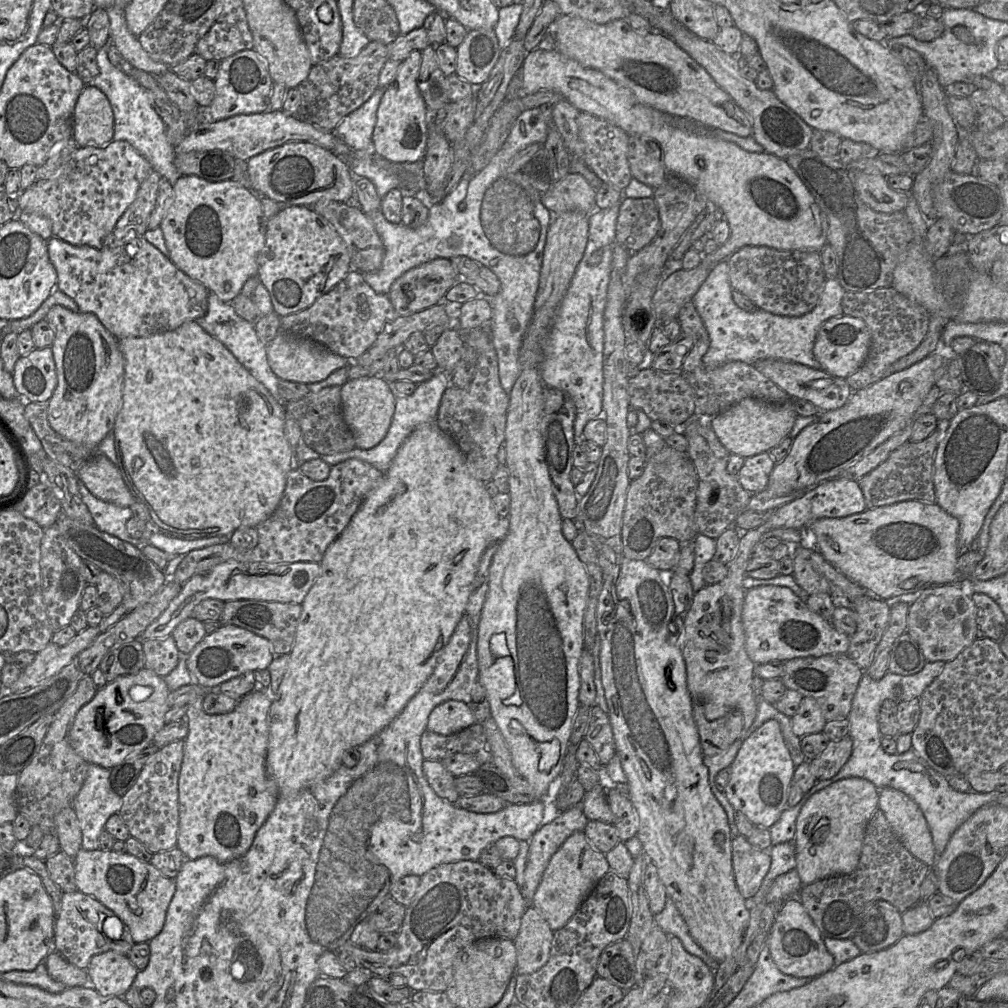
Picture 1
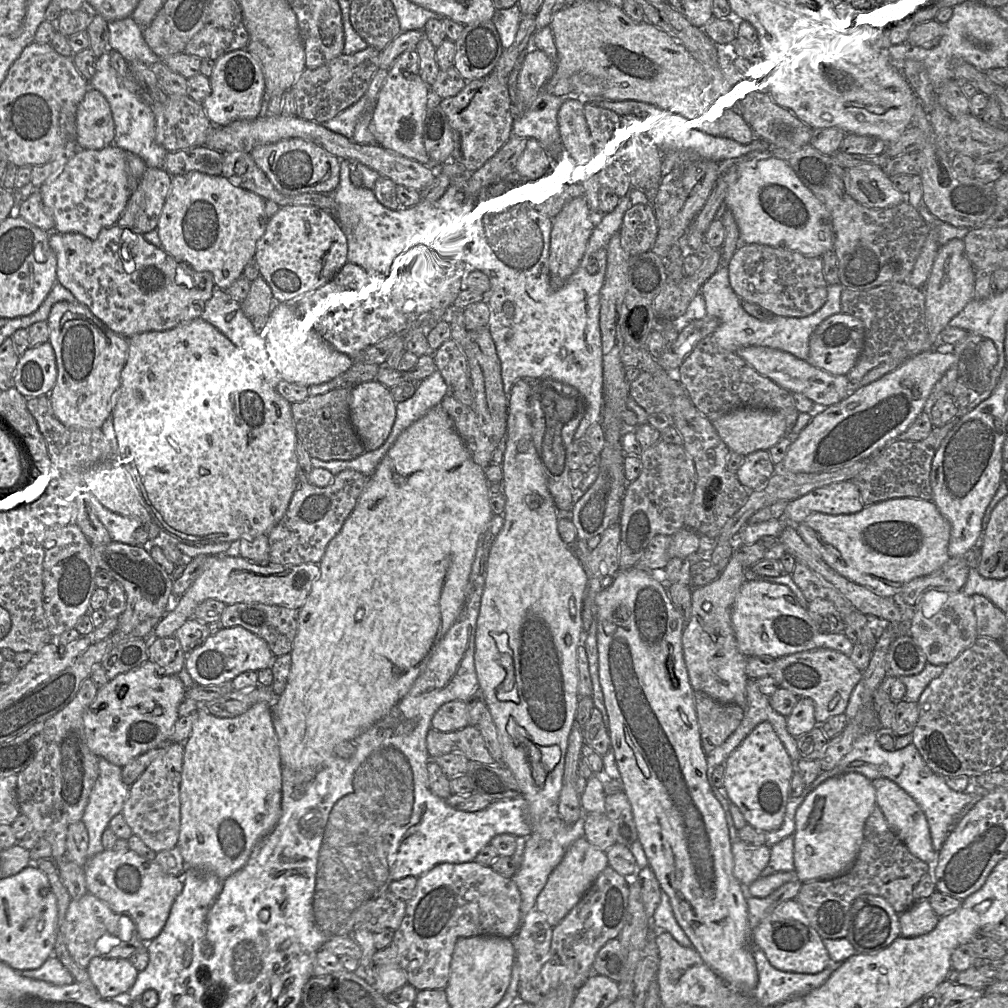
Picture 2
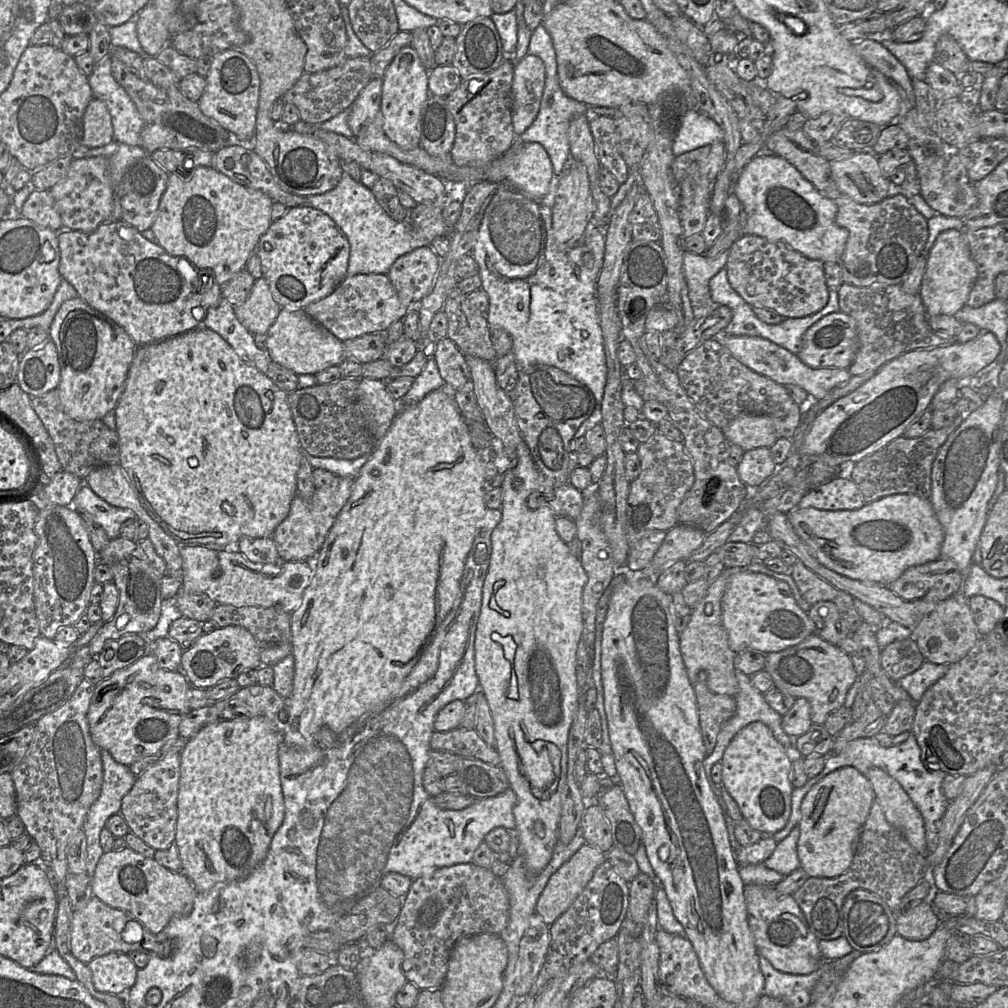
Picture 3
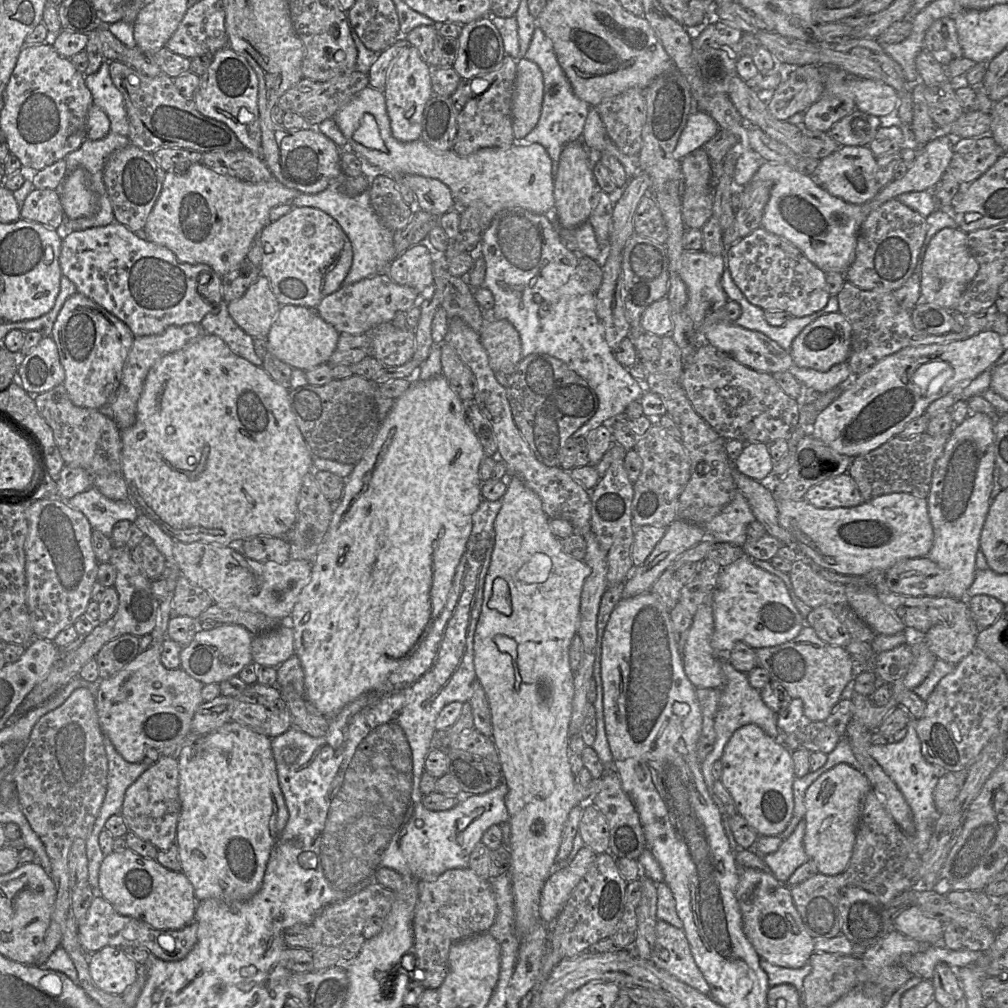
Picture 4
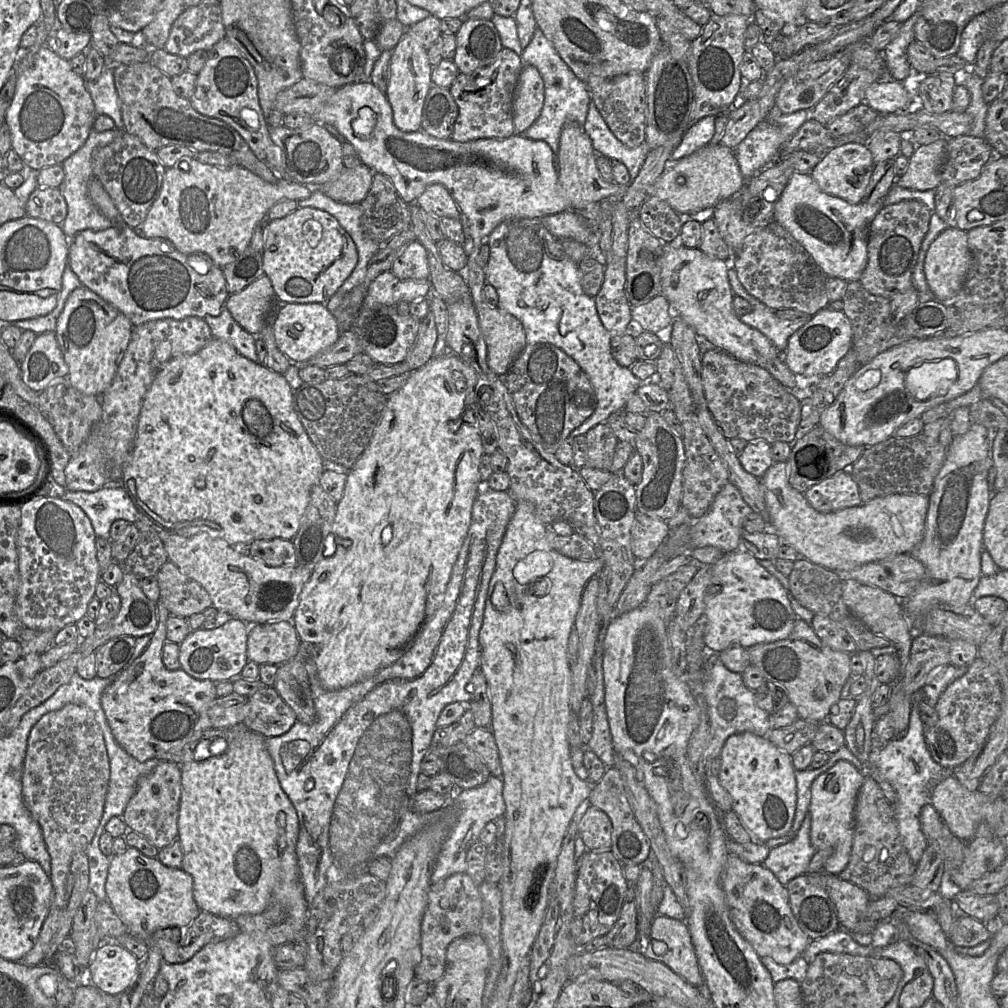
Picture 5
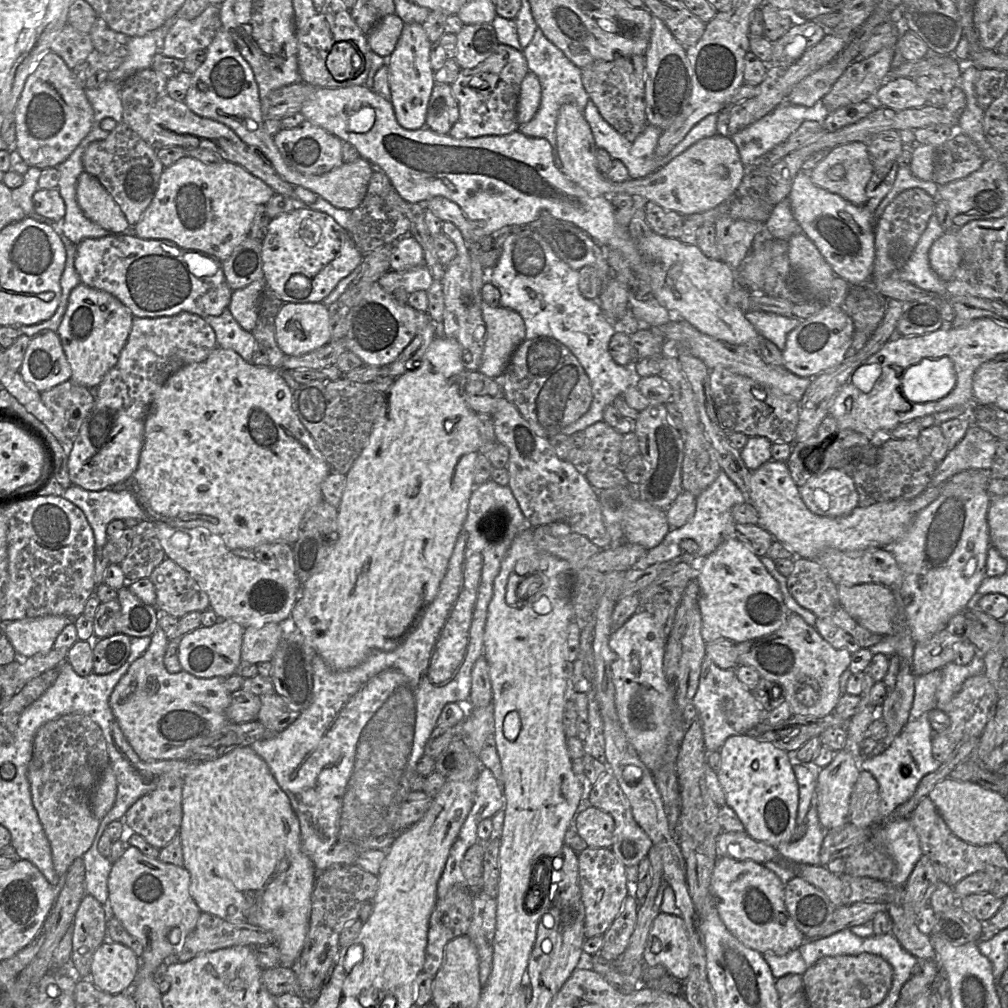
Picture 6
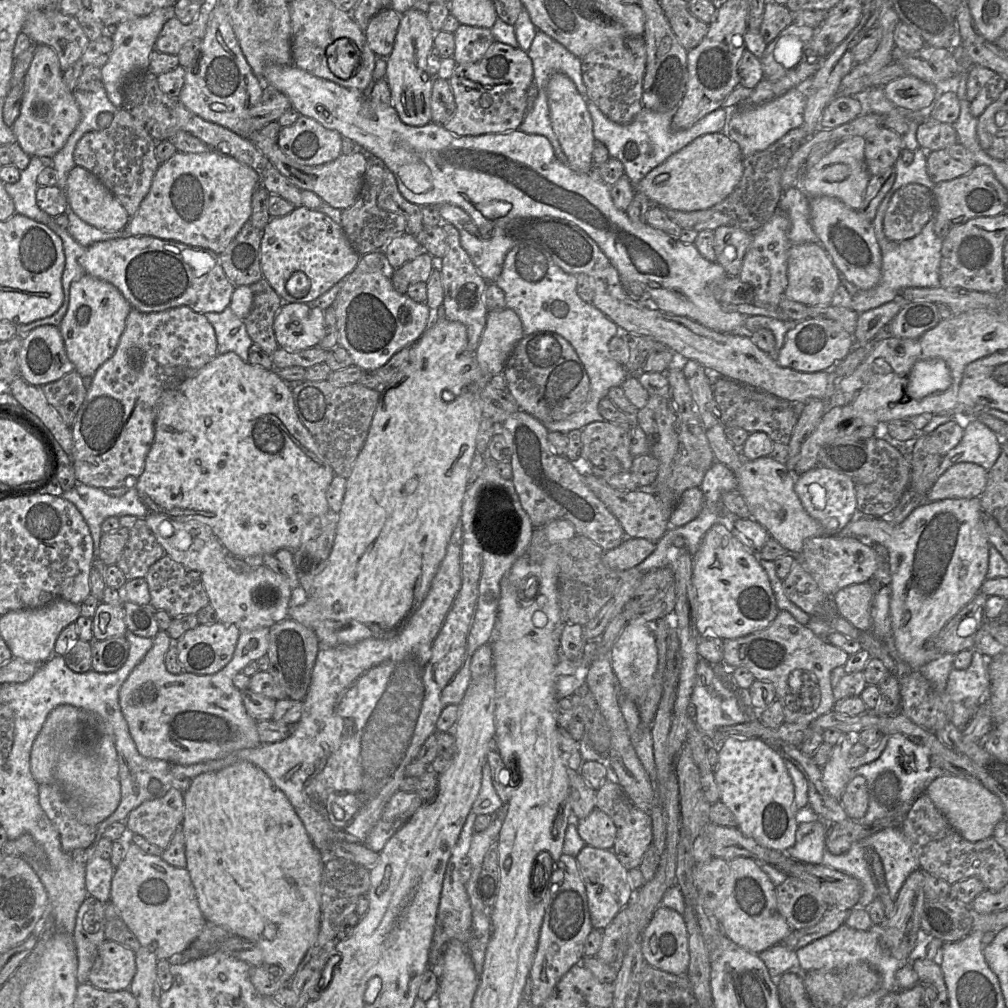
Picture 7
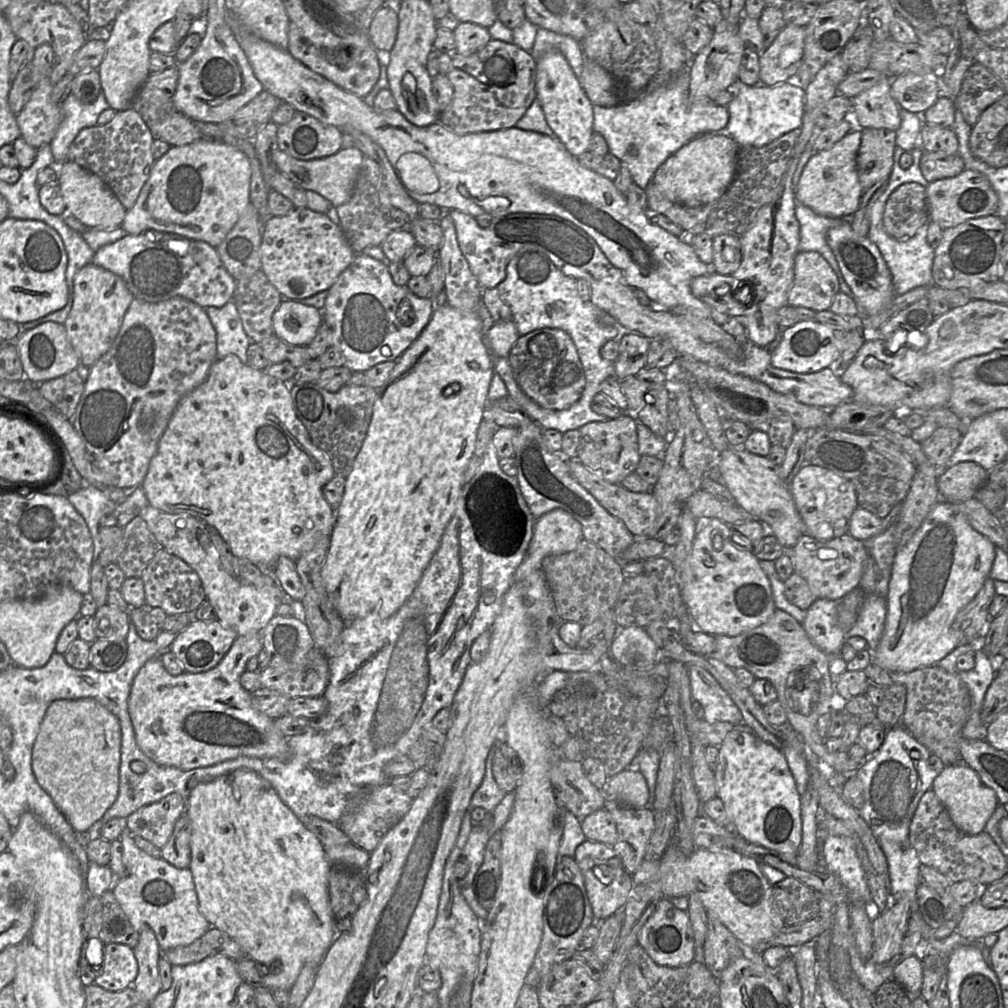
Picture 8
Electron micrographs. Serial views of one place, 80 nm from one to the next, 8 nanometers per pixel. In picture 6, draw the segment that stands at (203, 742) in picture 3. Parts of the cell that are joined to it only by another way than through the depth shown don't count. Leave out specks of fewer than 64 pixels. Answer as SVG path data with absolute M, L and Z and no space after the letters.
M250 746L235 748L216 759L202 761L184 779L182 807L183 818L179 835L184 868L190 873L190 894L193 900L202 912L215 915L230 923L256 925L270 932L274 938L274 945L280 951L280 966L292 968L303 950L307 937L311 915L311 895L318 872L302 849L299 819L292 809L288 796L276 782L267 763Z

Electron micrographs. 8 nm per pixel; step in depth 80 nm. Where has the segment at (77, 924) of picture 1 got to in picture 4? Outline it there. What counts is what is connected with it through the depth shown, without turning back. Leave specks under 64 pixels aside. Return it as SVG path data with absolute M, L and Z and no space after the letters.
M102 896L94 897L84 922L78 924L78 939L83 950L92 954L106 946L145 948L150 955L164 961L178 961L185 958L197 943L198 925L192 921L178 930L158 930L129 916L119 914Z

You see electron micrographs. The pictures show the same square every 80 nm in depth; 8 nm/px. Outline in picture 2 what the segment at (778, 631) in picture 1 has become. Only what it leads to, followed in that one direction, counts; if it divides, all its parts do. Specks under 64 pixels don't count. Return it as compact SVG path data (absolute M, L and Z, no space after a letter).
M747 581L741 585L732 607L731 622L734 629L739 651L746 657L770 656L777 659L786 655L808 651L816 648L828 648L839 651L850 656L854 643L844 634L821 633L815 622L810 617L807 609L803 608L797 601L794 593L783 584L765 581Z

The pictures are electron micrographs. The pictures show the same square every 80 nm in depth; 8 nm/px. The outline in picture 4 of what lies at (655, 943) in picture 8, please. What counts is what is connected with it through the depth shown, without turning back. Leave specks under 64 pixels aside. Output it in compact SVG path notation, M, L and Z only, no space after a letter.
M658 920L655 929L656 945L668 951L668 959L663 960L661 953L652 952L650 960L681 982L691 986L704 995L710 995L710 987L691 953L689 942L683 930L667 922Z

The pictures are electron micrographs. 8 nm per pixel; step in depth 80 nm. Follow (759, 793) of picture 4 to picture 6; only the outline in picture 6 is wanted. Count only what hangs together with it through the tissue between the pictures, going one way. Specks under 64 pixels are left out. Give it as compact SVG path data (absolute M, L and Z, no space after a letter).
M748 735L728 737L719 750L719 783L731 807L754 840L777 847L791 841L797 826L798 784L790 753Z

